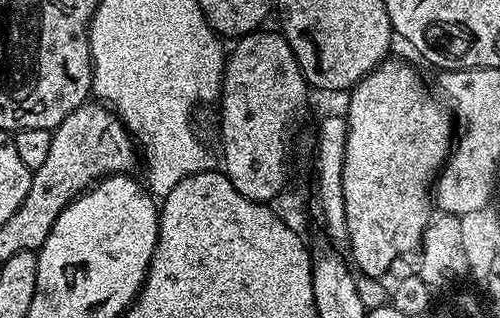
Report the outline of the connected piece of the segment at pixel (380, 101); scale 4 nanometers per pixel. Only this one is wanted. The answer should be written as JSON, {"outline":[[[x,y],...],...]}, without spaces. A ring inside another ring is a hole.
{"outline":[[[385,60],[371,70],[361,82],[357,82],[350,91],[348,105],[348,131],[346,132],[346,160],[342,164],[342,196],[346,200],[346,218],[364,218],[364,214],[376,214],[376,218],[388,218],[388,210],[424,210],[424,182],[434,182],[454,145],[454,118],[447,105],[439,97],[431,98],[420,74],[408,62],[392,62]]]}

